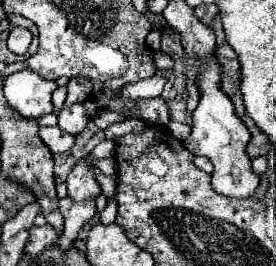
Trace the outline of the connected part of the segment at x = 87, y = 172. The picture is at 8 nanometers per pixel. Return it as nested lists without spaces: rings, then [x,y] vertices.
[[[81,158],[75,162],[73,170],[69,172],[67,176],[67,188],[69,188],[69,196],[75,200],[75,202],[81,202],[85,198],[95,198],[99,196],[101,188],[95,180],[95,172],[97,166],[93,162],[89,162],[87,158]]]

